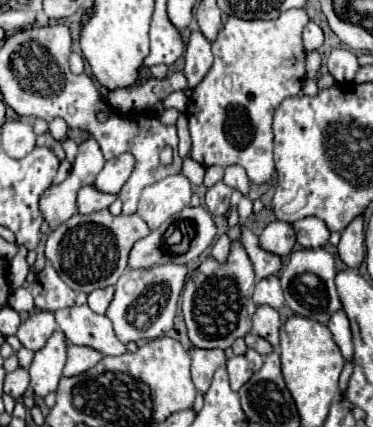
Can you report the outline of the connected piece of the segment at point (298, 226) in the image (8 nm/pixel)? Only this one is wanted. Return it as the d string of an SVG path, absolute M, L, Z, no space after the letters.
M316 216L296 220L292 228L296 232L296 242L302 248L322 248L330 238L330 230Z

